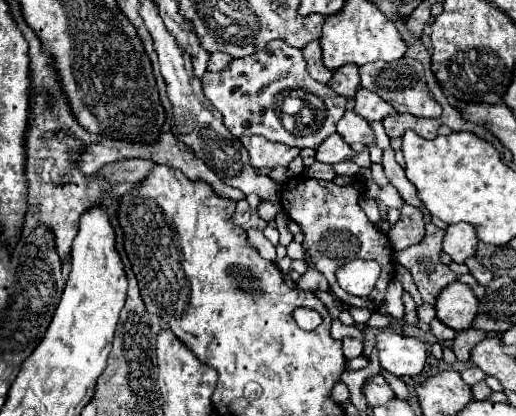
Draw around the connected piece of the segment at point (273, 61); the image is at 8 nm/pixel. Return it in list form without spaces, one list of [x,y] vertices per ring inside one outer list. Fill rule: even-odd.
[[[275,39],[273,43],[265,45],[261,51],[257,51],[249,57],[239,57],[239,59],[233,57],[229,61],[229,67],[225,67],[225,71],[205,73],[201,77],[201,85],[203,85],[205,97],[223,115],[223,125],[235,137],[261,135],[269,141],[293,145],[293,147],[299,147],[299,149],[303,149],[303,147],[317,149],[327,139],[327,135],[333,135],[335,125],[343,117],[345,103],[347,103],[345,97],[337,95],[327,85],[311,79],[311,75],[305,69],[305,59],[301,55],[301,49],[291,47],[283,39]],[[285,89],[305,89],[307,93],[321,97],[323,103],[325,103],[325,109],[327,109],[327,119],[323,121],[325,125],[321,125],[321,129],[317,129],[317,131],[313,131],[305,137],[297,137],[297,135],[291,135],[289,131],[285,131],[285,127],[281,125],[281,117],[273,107],[275,95],[285,91]]]

